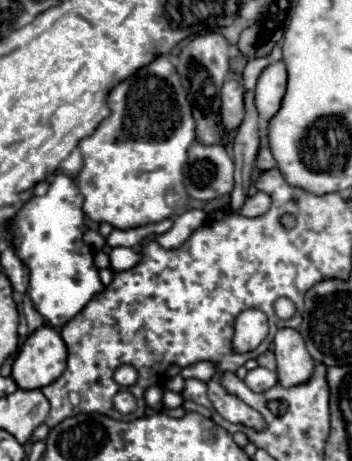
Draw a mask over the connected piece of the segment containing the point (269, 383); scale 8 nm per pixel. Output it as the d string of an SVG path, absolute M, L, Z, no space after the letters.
M255 368L255 370L251 370L249 374L247 374L247 378L245 378L245 384L253 390L253 392L265 392L265 390L269 390L269 388L273 388L275 384L277 384L277 374L275 372L271 372L271 370L267 370L267 368Z

